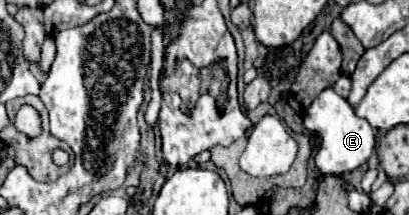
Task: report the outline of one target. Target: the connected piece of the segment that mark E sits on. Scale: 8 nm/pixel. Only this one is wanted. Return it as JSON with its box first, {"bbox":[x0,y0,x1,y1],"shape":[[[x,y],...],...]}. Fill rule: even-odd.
{"bbox":[303,87,375,175],"shape":[[[331,87],[321,91],[321,95],[313,99],[303,123],[311,133],[317,133],[321,137],[321,145],[315,153],[315,163],[323,175],[351,173],[353,169],[363,165],[375,151],[375,129],[365,119],[357,117],[347,99],[331,91]]]}

